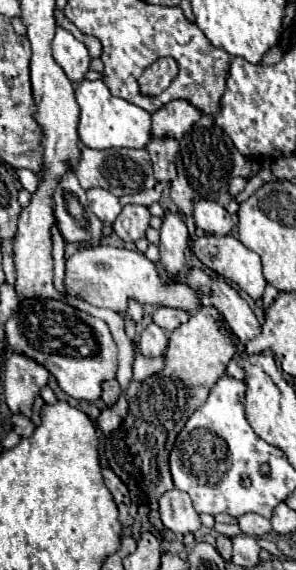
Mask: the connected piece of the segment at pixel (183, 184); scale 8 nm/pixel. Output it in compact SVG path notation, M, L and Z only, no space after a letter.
M213 125L207 129L191 129L181 139L181 151L177 155L177 179L171 183L171 199L177 205L183 217L191 217L191 205L201 199L219 201L221 195L227 195L227 163L229 163L229 181L233 177L251 177L251 159L241 155L233 141L221 133L221 127Z

